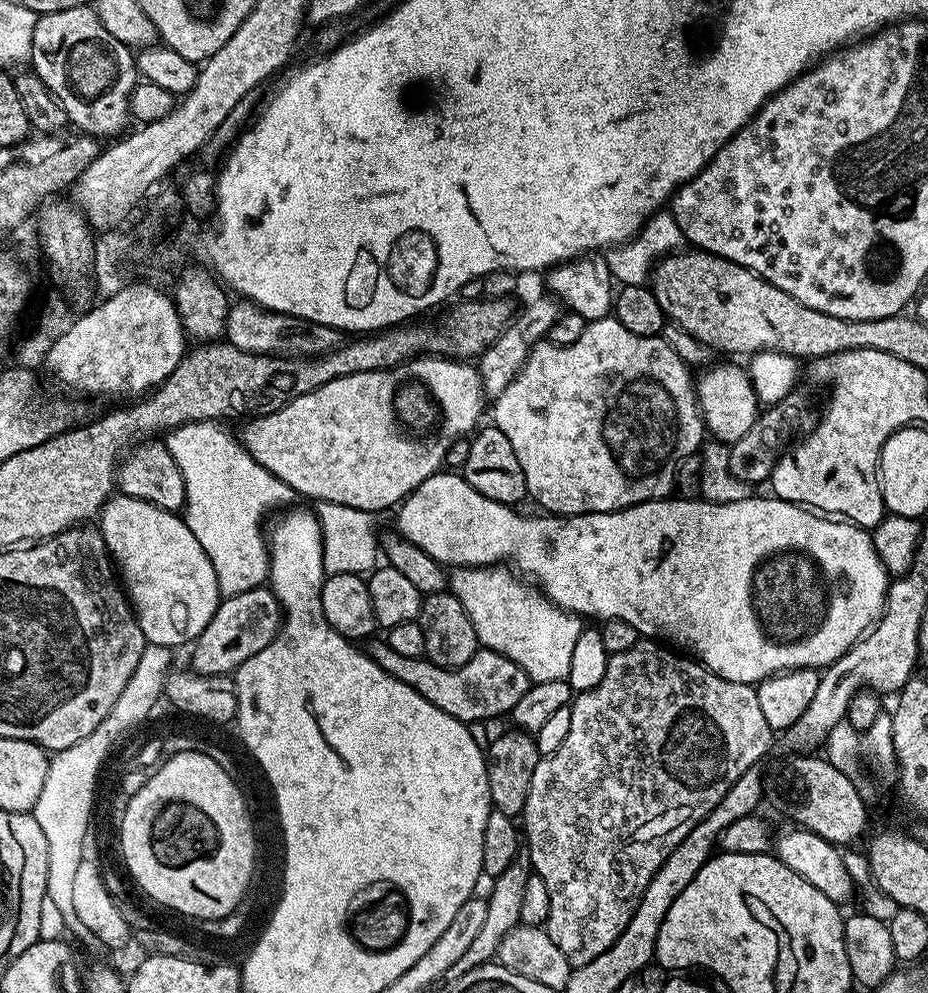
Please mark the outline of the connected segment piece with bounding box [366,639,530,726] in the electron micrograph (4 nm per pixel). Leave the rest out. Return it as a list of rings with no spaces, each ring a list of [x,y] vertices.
[[[383,639],[375,640],[367,645],[366,651],[374,662],[378,662],[378,666],[382,666],[382,670],[386,670],[386,674],[398,678],[398,682],[406,682],[406,686],[418,690],[418,694],[422,694],[426,702],[434,702],[438,710],[446,710],[450,718],[458,718],[469,726],[475,725],[475,720],[507,717],[530,687],[528,675],[526,670],[522,670],[522,666],[483,646],[477,647],[470,662],[457,668],[443,668],[424,656],[405,658],[395,650],[390,650],[390,646]]]

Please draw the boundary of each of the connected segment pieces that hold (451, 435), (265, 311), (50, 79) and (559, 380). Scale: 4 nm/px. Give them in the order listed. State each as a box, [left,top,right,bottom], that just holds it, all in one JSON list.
[[238,354,486,514],[224,298,342,356],[30,7,138,138],[492,318,706,516]]

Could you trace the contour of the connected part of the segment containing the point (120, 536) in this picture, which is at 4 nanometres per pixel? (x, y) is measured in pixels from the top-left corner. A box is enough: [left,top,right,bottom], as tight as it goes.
[98,494,222,650]

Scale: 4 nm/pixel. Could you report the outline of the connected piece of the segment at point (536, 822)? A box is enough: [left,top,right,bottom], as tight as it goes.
[522,638,774,966]

